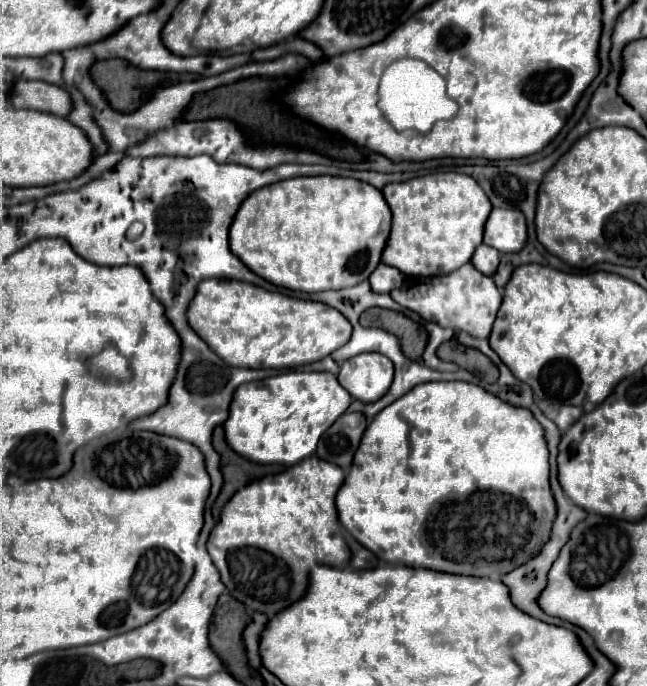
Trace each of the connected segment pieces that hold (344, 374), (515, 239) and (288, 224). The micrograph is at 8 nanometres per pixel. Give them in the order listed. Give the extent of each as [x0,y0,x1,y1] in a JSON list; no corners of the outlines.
[[338,354,394,402],[484,208,526,254],[230,176,392,292]]

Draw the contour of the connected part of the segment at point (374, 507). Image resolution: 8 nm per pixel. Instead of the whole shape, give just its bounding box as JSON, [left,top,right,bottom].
[336,382,556,576]

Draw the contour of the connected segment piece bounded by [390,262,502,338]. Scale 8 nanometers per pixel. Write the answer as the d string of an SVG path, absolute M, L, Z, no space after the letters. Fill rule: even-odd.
M468 262L466 266L454 270L452 274L446 274L446 276L432 276L432 278L406 278L406 282L398 288L398 290L392 290L390 296L404 308L410 308L414 312L418 312L422 318L426 320L432 320L440 326L450 326L450 328L458 328L458 330L464 330L468 332L470 336L476 336L476 338L488 338L490 336L490 330L492 330L492 324L494 324L494 318L496 318L496 312L500 308L500 302L502 302L502 292L496 288L494 280L482 272L478 272L472 262Z

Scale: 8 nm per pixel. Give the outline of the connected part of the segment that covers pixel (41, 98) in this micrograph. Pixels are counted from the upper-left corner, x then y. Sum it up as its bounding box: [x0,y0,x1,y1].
[10,80,74,118]

